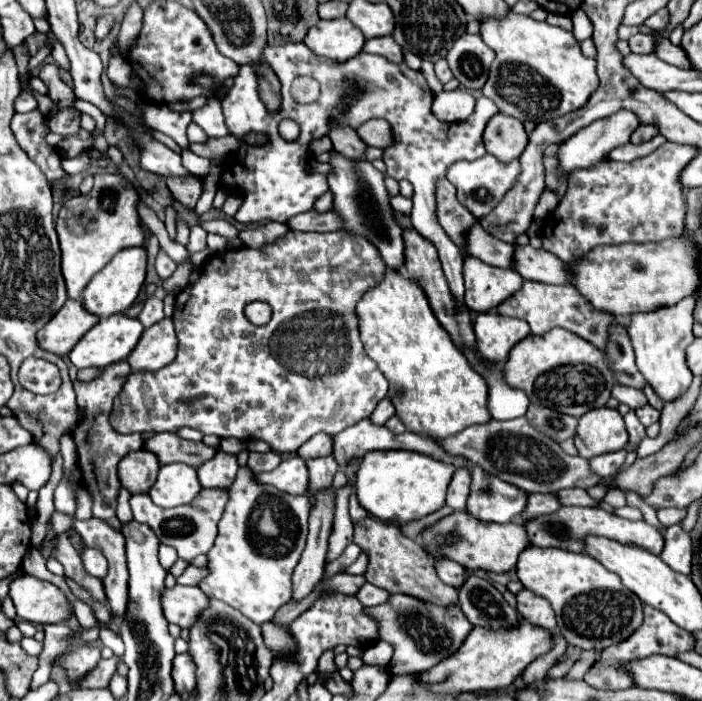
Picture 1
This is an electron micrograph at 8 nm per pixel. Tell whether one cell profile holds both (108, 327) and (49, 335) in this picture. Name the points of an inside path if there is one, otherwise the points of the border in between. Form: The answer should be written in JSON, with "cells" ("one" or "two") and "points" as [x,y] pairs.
{"cells":"two","points":[[68,355],[72,348],[80,341],[80,338],[94,324],[97,324],[99,319]]}

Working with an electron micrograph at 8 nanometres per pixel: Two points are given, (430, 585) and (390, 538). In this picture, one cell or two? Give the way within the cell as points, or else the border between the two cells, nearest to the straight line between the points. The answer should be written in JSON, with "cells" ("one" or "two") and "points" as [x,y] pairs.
{"cells":"one","points":[[407,560]]}

